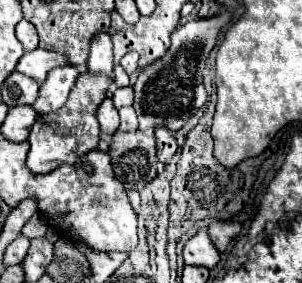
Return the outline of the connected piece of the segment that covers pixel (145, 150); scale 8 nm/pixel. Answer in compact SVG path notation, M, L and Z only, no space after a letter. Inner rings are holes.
M116 132L110 142L110 158L116 178L126 190L142 190L156 178L156 138L152 132Z

